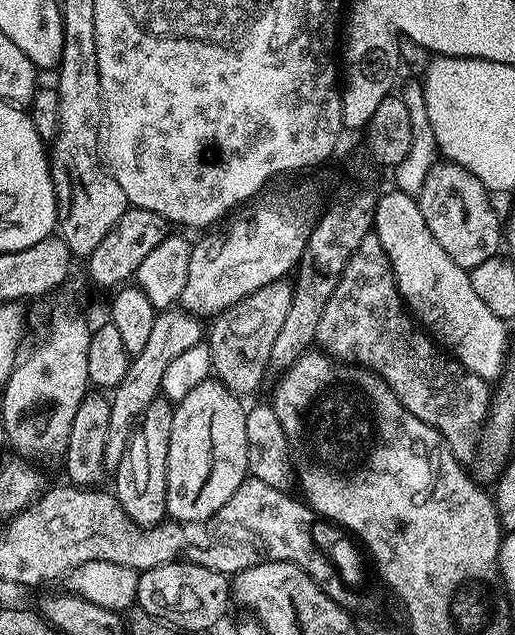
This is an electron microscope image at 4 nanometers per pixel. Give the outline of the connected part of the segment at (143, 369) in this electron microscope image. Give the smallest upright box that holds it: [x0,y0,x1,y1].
[103,310,204,469]

